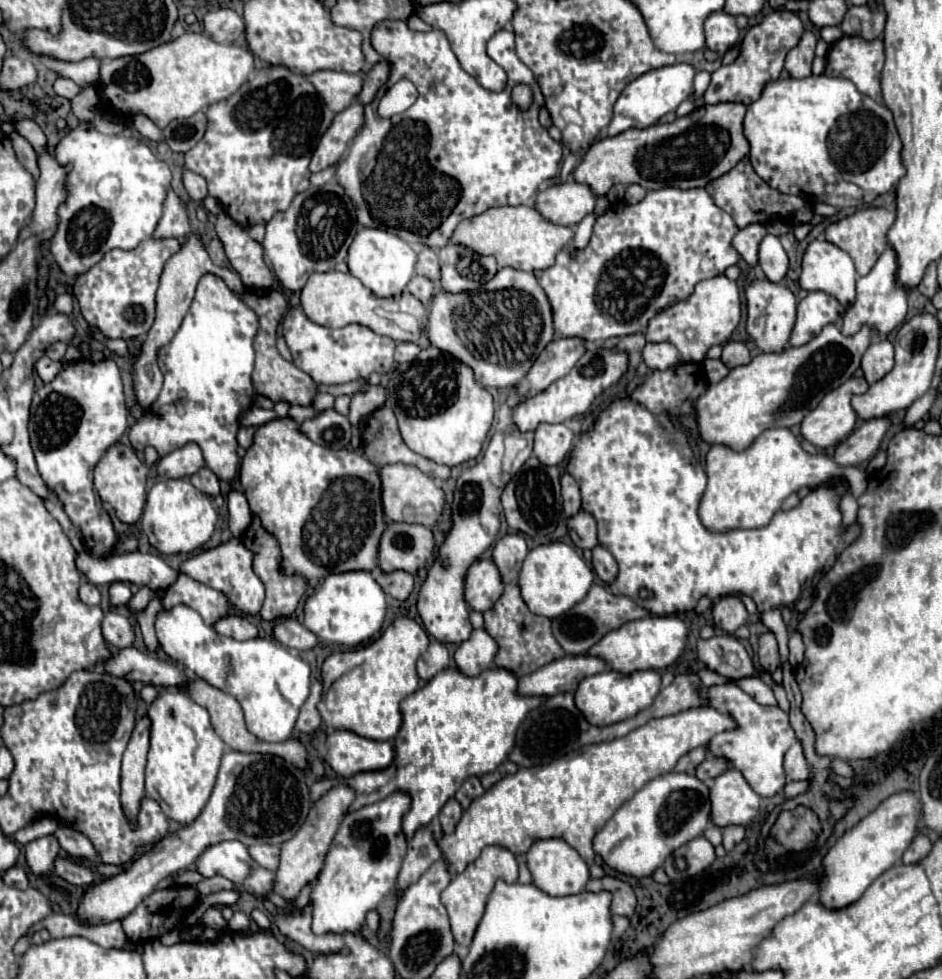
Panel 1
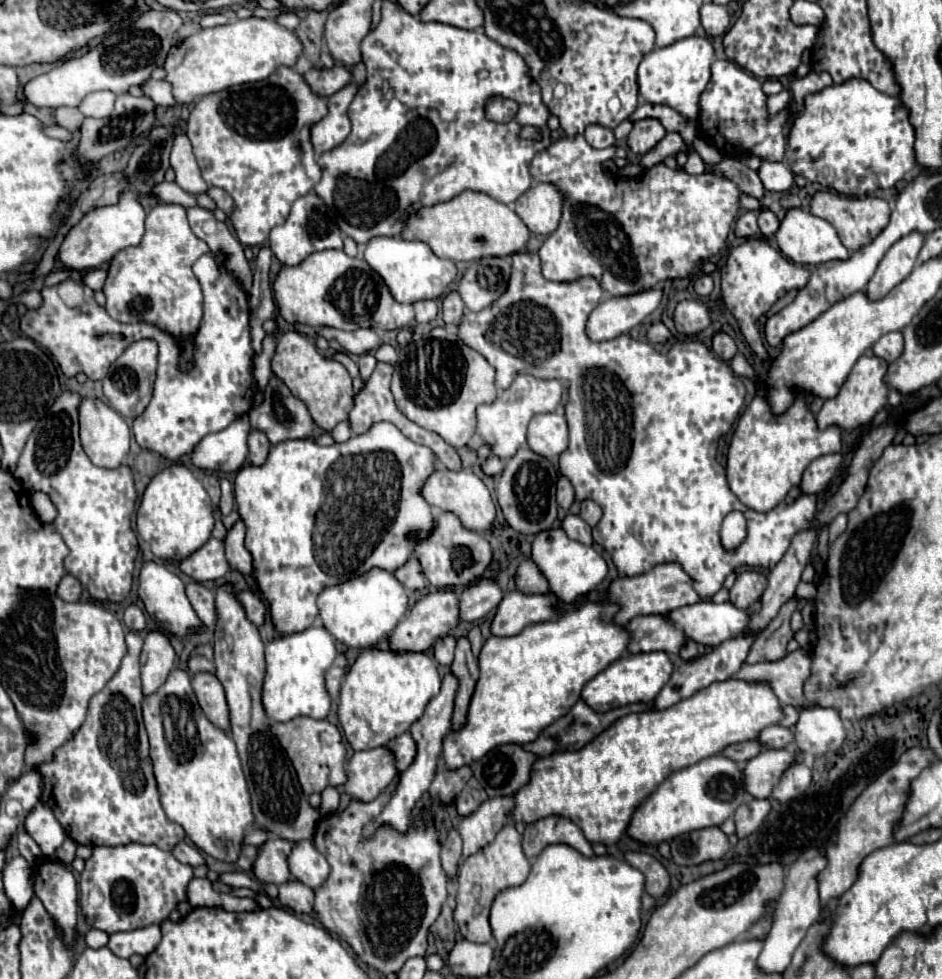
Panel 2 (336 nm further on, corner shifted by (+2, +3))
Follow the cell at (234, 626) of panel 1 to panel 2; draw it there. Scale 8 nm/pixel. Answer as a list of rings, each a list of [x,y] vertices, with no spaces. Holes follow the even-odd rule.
[[[189,583],[185,587],[187,591],[187,599],[191,601],[197,617],[207,625],[207,627],[213,627],[215,625],[215,619],[217,619],[217,611],[215,611],[215,595],[213,591],[205,589],[203,585],[199,583]]]

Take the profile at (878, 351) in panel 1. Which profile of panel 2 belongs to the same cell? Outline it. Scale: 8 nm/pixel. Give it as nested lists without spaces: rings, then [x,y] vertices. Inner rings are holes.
[[[887,333],[883,335],[875,345],[873,345],[873,353],[881,359],[885,359],[887,363],[893,363],[895,359],[901,357],[903,353],[903,335],[897,333]]]

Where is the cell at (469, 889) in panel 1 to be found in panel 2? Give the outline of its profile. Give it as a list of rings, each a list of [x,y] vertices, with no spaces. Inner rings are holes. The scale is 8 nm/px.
[[[505,825],[493,843],[485,845],[481,851],[469,855],[459,867],[459,889],[457,889],[457,907],[455,907],[455,923],[459,925],[463,937],[475,943],[493,943],[493,933],[489,925],[489,909],[495,895],[503,889],[521,885],[531,871],[531,863],[521,849],[521,835],[515,825]]]

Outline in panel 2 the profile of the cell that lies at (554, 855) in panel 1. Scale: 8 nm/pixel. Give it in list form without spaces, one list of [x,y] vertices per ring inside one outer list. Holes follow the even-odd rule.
[[[561,815],[537,819],[525,827],[523,851],[529,859],[539,855],[549,843],[565,843],[583,855],[593,855],[591,843],[585,839],[583,831],[571,819]]]

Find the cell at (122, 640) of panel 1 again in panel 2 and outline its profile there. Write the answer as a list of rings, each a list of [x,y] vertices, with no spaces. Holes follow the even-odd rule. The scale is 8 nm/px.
[[[129,605],[129,607],[125,609],[125,625],[127,625],[131,631],[137,631],[137,633],[145,631],[145,623],[147,623],[145,613],[143,613],[137,605]]]

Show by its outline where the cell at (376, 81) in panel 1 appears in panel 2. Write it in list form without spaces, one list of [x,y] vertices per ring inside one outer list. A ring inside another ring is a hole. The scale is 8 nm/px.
[[[335,65],[333,69],[309,69],[303,73],[303,79],[309,83],[313,93],[329,97],[351,81],[351,73],[343,65]]]

